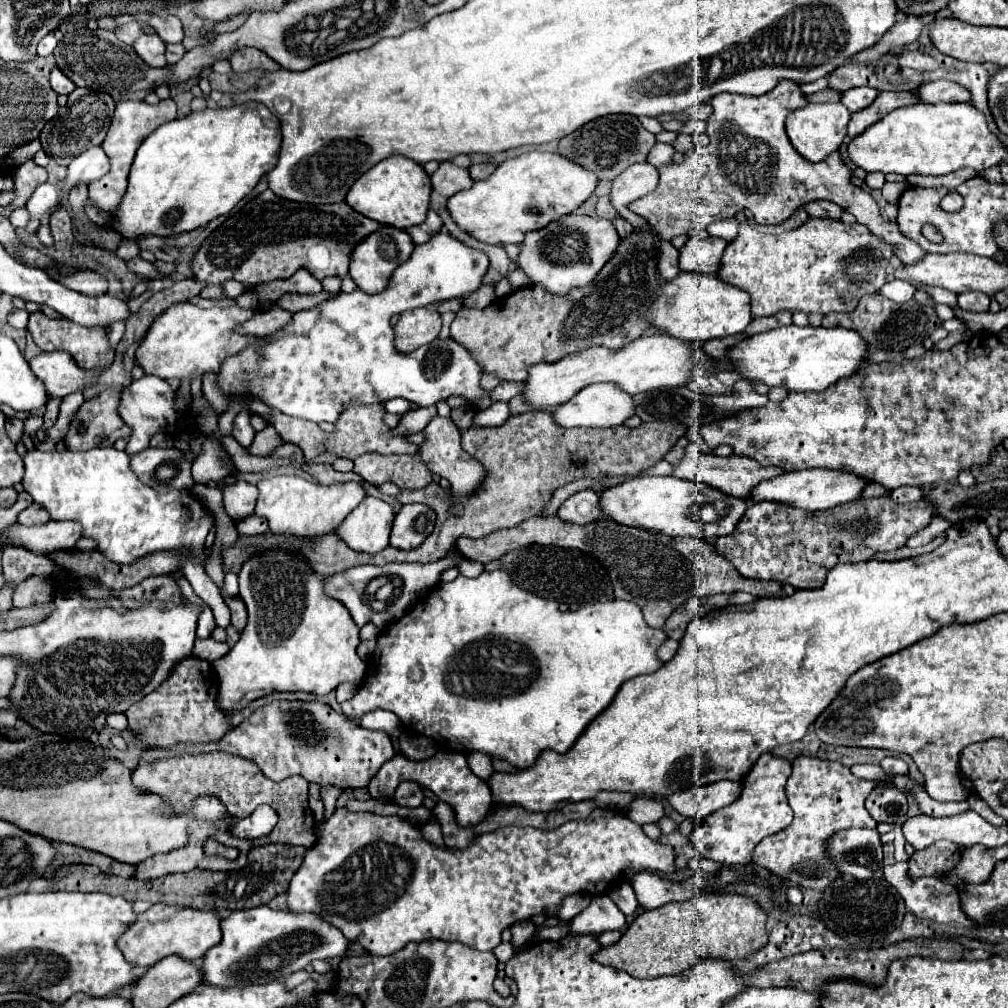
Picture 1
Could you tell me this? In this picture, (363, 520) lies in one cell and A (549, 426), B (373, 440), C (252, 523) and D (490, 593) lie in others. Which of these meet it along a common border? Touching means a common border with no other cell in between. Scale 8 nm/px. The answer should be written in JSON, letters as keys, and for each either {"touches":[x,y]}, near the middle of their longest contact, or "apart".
{"A":{"touches":[357,550]},"B":"apart","C":"apart","D":"apart"}

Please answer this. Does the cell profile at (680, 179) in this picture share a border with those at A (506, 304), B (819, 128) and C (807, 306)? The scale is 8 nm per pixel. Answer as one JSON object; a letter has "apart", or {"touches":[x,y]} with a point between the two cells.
{"A":{"touches":[654,227]},"B":{"touches":[793,145]},"C":{"touches":[878,235]}}

